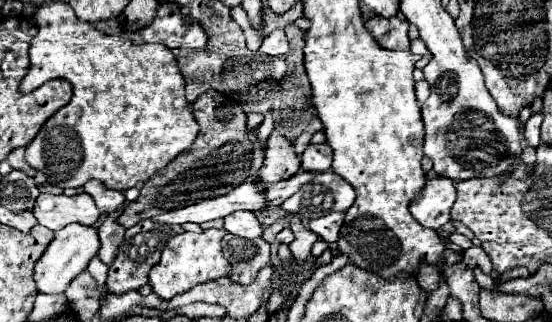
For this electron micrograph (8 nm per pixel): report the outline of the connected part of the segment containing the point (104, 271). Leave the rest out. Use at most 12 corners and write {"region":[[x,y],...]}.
{"region":[[96,255],[87,270],[100,287],[100,303],[106,301],[108,266]]}

